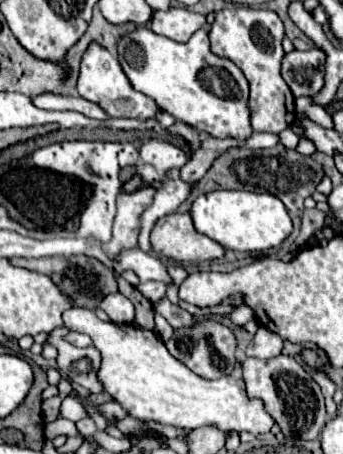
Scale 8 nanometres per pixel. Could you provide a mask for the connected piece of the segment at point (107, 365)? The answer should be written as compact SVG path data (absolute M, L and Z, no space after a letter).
M85 307L67 309L63 313L63 323L67 329L81 331L93 339L93 347L101 353L97 379L103 385L103 393L109 393L135 419L151 419L179 429L217 427L221 431L249 431L253 435L269 433L275 425L273 417L265 413L263 403L245 395L241 379L227 375L207 381L193 375L193 371L169 355L163 341L153 331L129 323L101 321Z

